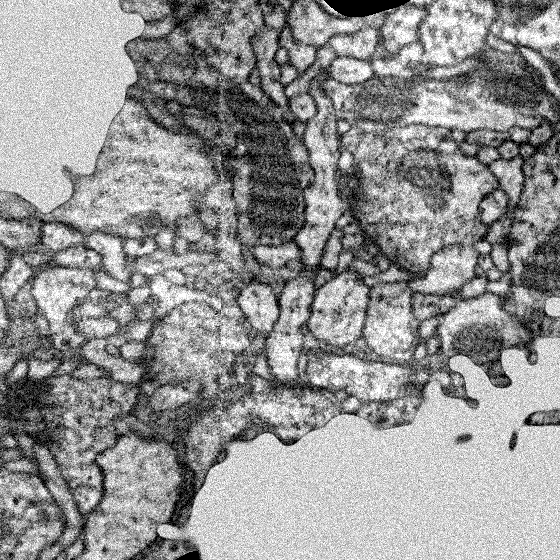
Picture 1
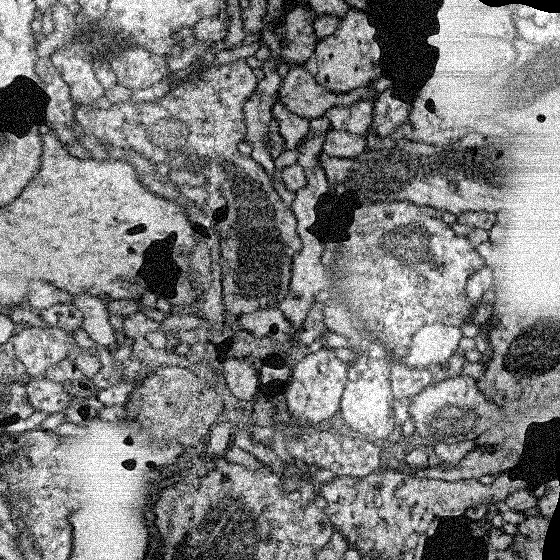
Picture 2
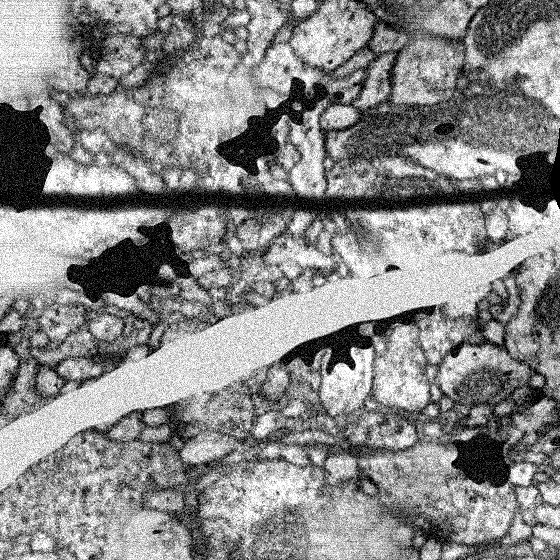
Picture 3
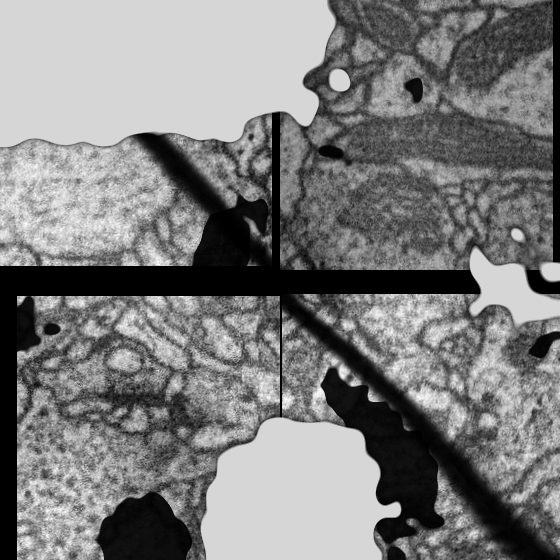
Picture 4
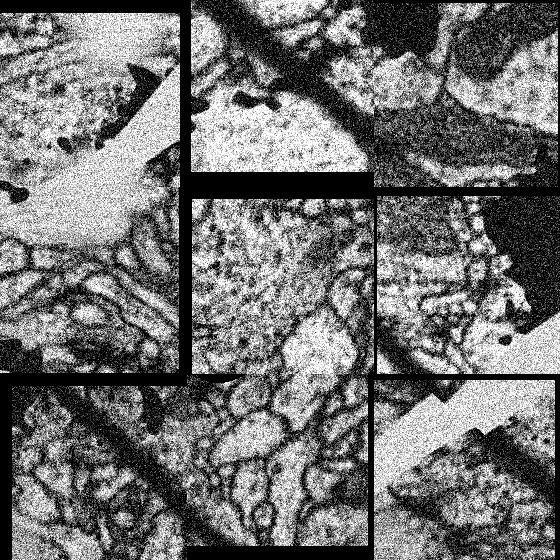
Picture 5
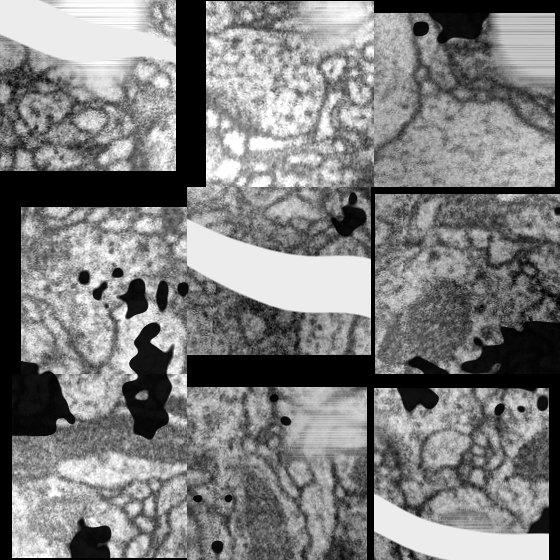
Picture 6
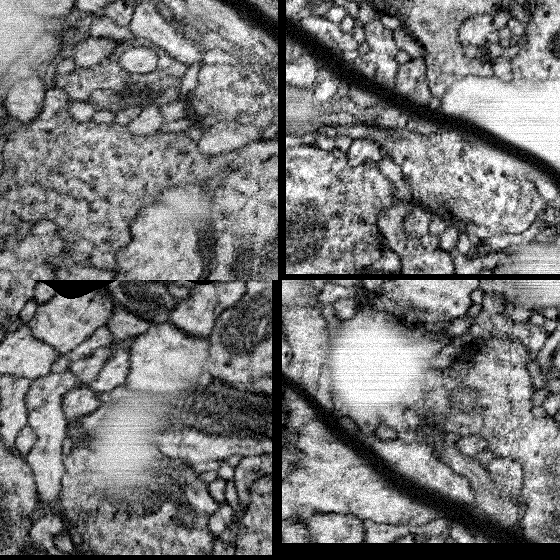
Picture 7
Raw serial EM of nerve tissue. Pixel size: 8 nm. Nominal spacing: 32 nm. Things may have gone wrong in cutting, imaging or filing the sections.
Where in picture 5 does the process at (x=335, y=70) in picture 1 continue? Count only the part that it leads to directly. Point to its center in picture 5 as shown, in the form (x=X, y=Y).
(x=322, y=486)

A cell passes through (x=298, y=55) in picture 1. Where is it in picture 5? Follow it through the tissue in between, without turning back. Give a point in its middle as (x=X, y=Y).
(x=249, y=485)

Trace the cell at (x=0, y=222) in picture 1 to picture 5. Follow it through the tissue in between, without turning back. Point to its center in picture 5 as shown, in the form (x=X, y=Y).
(x=3, y=258)

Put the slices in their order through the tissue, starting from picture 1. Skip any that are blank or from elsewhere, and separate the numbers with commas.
1, 2, 6, 3, 7, 4, 5

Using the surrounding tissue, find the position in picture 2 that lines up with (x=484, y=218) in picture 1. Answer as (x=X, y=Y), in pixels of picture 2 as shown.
(x=469, y=298)

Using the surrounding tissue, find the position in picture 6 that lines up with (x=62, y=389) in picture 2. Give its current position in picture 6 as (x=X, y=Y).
(x=66, y=149)

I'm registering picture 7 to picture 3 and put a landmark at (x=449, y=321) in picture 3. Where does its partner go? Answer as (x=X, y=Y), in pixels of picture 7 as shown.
(x=457, y=54)

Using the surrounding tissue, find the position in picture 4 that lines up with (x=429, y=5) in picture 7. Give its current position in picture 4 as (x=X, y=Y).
(x=387, y=309)

